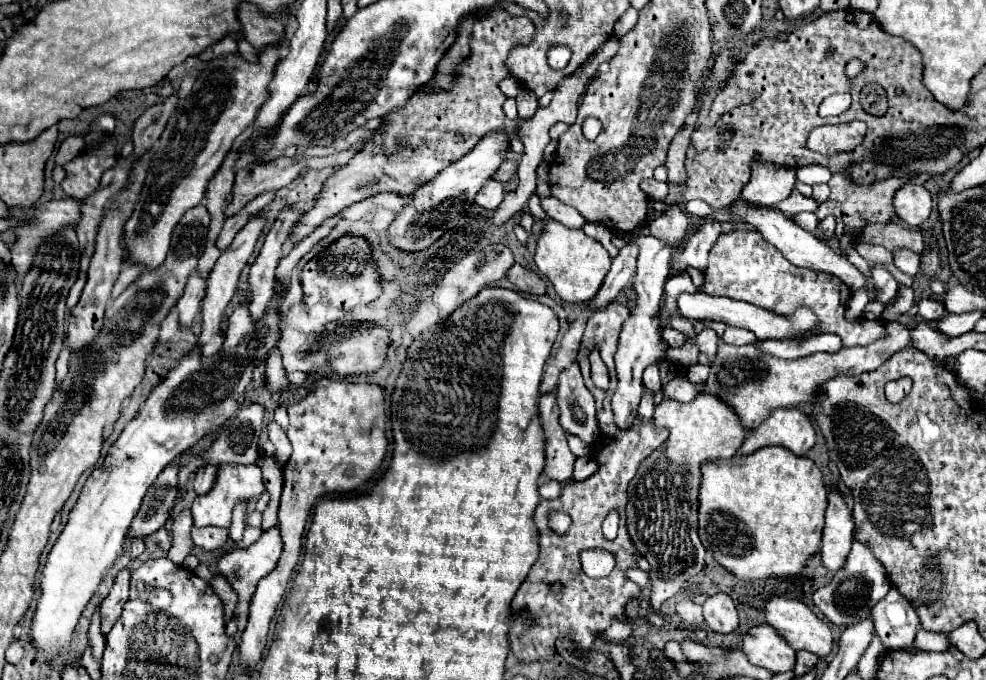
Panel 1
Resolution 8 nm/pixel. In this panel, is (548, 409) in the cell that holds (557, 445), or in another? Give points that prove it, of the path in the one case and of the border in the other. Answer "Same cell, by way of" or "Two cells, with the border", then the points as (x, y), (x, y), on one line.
Same cell, by way of (549, 424)

